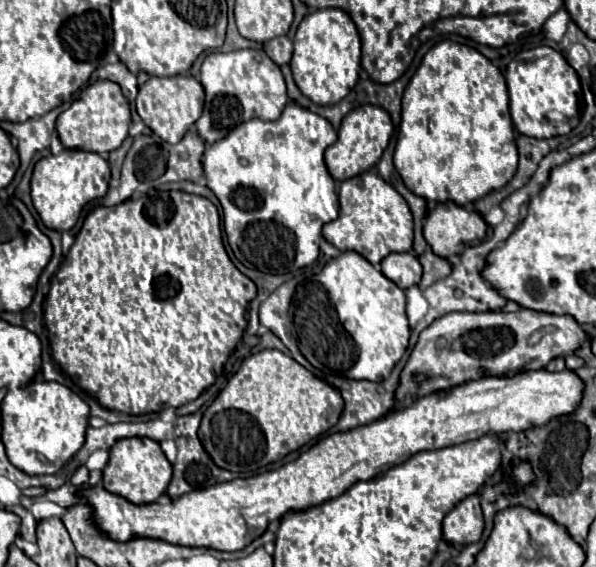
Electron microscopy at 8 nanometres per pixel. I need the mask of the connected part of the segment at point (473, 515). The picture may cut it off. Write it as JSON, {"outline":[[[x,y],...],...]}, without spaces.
{"outline":[[[470,495],[462,499],[446,517],[442,523],[442,533],[448,543],[458,545],[470,545],[476,543],[482,537],[484,519],[480,509],[480,497]]]}

